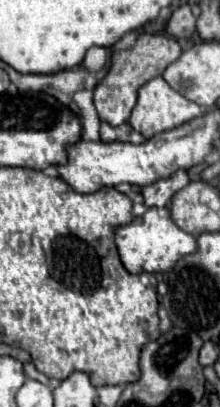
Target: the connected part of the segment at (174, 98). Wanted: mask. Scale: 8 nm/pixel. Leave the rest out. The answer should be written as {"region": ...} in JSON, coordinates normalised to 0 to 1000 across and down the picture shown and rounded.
{"region":[[[700,189],[636,219],[627,253],[582,302],[682,342],[709,327],[809,312],[900,283],[918,283],[909,258],[791,224],[736,189]]]}

